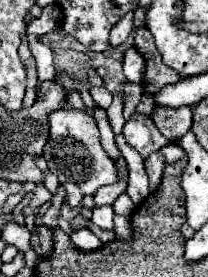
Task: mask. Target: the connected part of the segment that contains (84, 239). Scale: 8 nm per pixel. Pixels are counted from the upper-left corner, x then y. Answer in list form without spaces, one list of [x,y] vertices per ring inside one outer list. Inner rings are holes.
[[[76,229],[76,231],[72,231],[70,233],[70,241],[78,247],[78,249],[82,249],[82,251],[92,251],[92,249],[98,249],[102,243],[100,243],[100,239],[90,231],[90,229]]]

